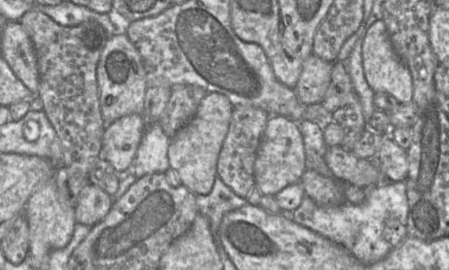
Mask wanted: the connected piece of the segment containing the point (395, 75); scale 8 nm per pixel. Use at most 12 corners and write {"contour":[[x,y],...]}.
{"contour":[[383,20],[365,33],[362,64],[375,92],[413,97],[412,75]]}

